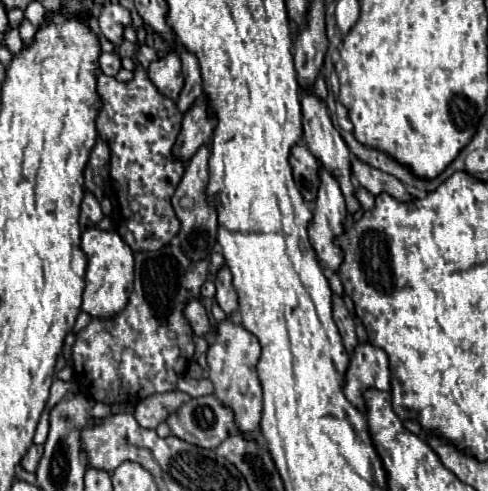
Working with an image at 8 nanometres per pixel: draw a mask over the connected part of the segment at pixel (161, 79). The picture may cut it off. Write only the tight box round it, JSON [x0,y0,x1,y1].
[149,51,183,99]

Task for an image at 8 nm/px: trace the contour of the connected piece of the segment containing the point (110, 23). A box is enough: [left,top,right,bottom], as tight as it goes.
[97,3,131,47]

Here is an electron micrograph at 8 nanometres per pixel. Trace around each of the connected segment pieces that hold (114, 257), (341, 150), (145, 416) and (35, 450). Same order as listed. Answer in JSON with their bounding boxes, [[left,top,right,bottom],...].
[[81,227,133,319],[301,93,361,213],[135,391,191,429],[21,445,43,473]]

